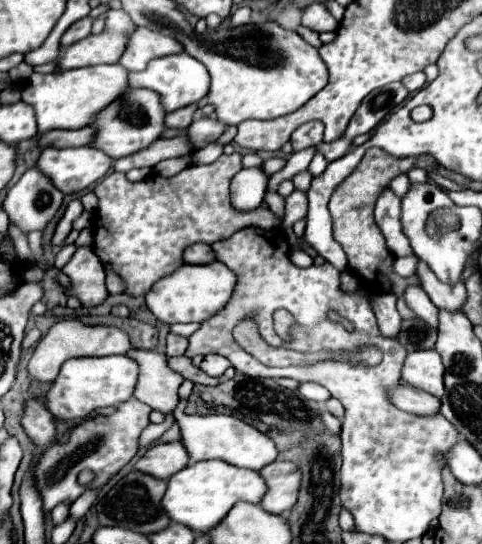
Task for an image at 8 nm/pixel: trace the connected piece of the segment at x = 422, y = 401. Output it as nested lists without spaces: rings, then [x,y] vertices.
[[[397,386],[395,390],[389,392],[389,400],[397,404],[401,410],[417,416],[433,416],[441,408],[439,398],[411,386]]]

